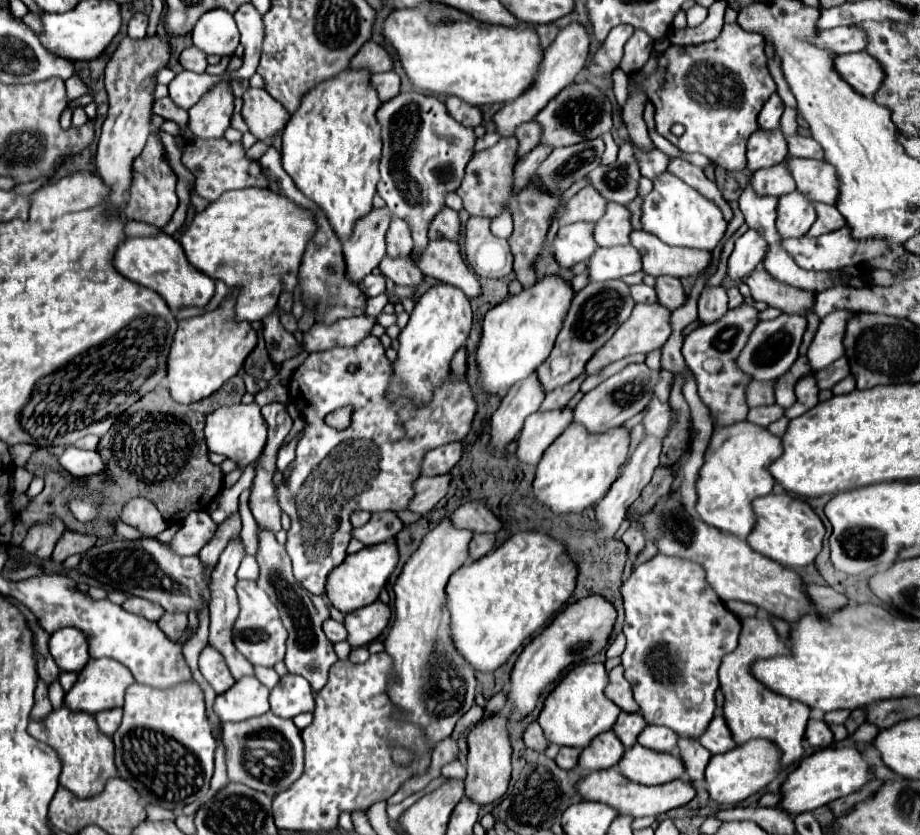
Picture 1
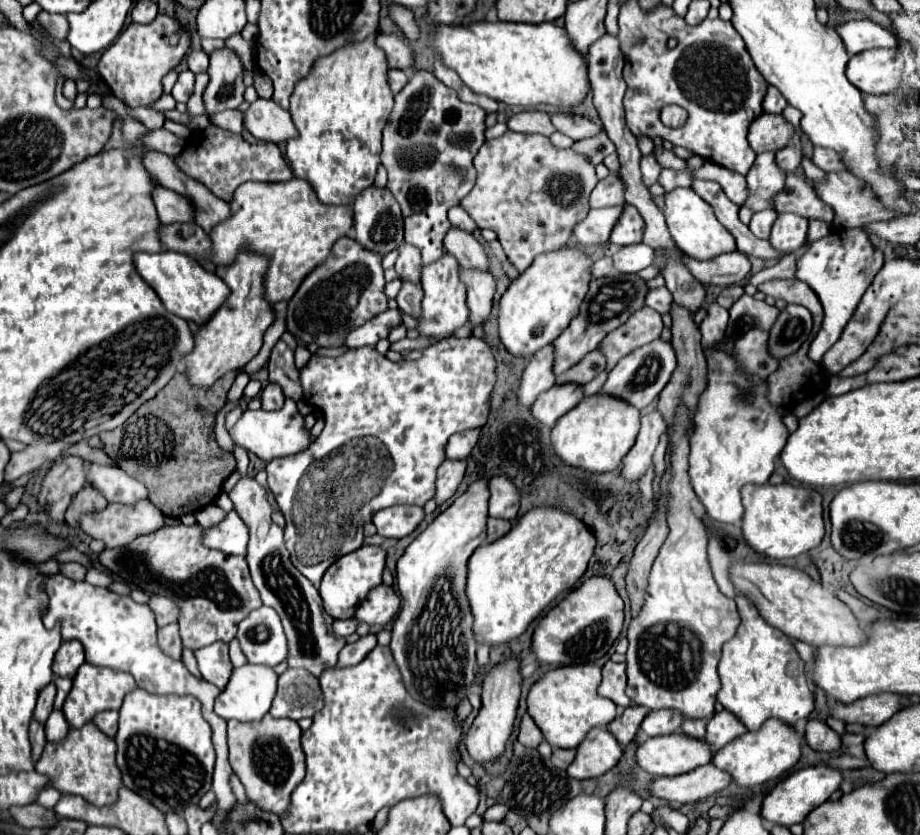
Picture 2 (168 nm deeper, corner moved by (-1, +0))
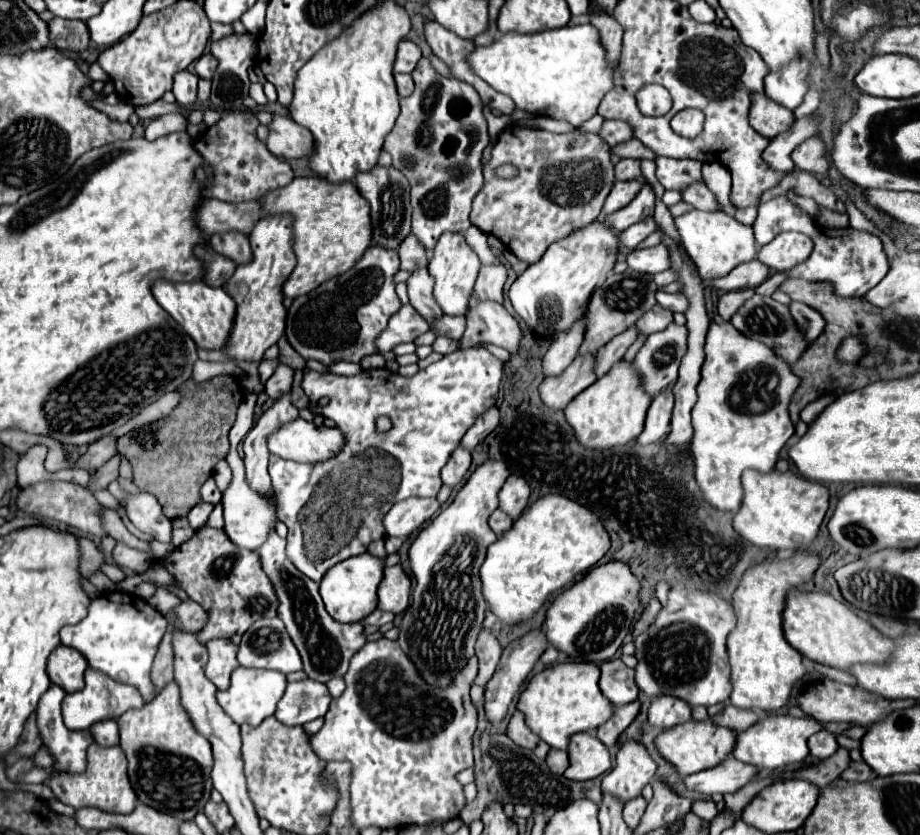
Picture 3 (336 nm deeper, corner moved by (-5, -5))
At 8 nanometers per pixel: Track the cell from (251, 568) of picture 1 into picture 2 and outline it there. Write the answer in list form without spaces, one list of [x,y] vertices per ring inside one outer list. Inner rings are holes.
[[[230,511],[222,523],[204,529],[202,543],[210,549],[218,549],[228,555],[246,555],[248,529],[238,517],[238,513]]]

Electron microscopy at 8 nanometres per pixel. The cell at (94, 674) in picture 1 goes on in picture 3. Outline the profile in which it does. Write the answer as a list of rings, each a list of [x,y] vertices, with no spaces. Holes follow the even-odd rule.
[[[88,668],[86,674],[84,674],[84,680],[86,680],[86,686],[84,686],[82,690],[78,690],[78,692],[66,694],[66,698],[64,698],[64,702],[62,702],[64,724],[66,724],[66,728],[70,728],[70,730],[88,730],[94,722],[108,720],[108,718],[118,718],[118,716],[122,716],[126,710],[142,708],[142,706],[144,706],[144,700],[142,700],[140,692],[138,692],[134,686],[116,682],[116,680],[112,680],[110,676],[106,676],[104,672],[98,672],[98,670]]]

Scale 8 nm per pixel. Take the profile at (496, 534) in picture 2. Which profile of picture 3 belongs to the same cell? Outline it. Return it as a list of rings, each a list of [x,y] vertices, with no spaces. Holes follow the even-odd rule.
[[[496,508],[496,510],[492,512],[490,520],[488,520],[488,524],[490,524],[490,528],[496,532],[496,536],[500,536],[504,530],[508,530],[508,528],[512,526],[512,522],[514,522],[514,520],[510,520],[510,516],[504,514],[500,508]]]

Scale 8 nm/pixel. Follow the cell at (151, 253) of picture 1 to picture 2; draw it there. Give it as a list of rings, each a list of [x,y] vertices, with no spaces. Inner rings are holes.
[[[174,251],[134,253],[134,265],[138,275],[156,291],[156,295],[170,313],[186,321],[194,321],[196,325],[208,321],[210,315],[230,295],[230,289],[224,285],[222,279],[218,279],[214,273],[208,273],[192,257],[186,257],[182,253],[174,253]]]

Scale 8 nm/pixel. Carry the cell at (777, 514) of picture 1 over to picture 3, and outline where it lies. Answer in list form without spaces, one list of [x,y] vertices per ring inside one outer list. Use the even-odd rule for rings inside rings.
[[[746,470],[742,474],[744,500],[734,516],[734,528],[754,546],[770,550],[798,550],[808,548],[818,534],[818,528],[828,510],[828,488],[818,482],[810,482],[794,472],[770,470],[766,474]]]

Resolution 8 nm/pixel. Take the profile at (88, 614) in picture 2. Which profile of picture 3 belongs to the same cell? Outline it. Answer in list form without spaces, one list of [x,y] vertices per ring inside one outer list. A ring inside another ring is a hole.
[[[114,590],[96,596],[90,602],[88,616],[74,626],[64,626],[60,630],[60,640],[62,644],[76,648],[86,658],[90,668],[108,674],[116,682],[136,686],[142,698],[150,702],[154,698],[150,666],[164,632],[166,618],[156,612],[146,600],[134,594]]]

